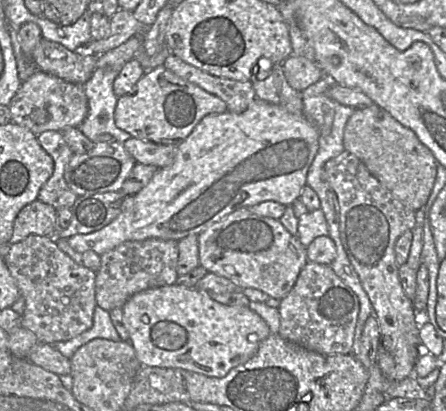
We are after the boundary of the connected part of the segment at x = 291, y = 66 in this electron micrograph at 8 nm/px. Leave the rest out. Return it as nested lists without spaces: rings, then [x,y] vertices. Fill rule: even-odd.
[[[291,55],[281,67],[288,85],[298,92],[302,92],[324,76],[313,60],[303,56]]]

